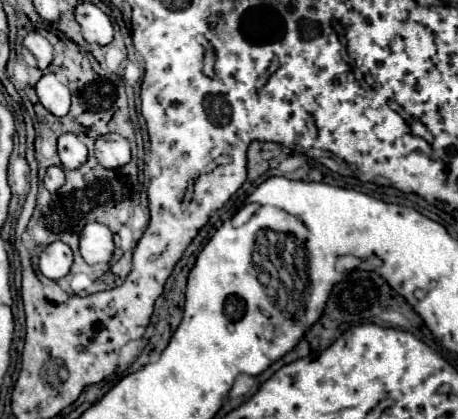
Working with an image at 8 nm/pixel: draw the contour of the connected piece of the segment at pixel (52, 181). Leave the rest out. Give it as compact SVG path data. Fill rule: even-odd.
M49 167L47 173L45 173L45 179L43 179L45 187L53 193L57 191L63 183L65 183L65 175L63 175L63 169L61 167Z

